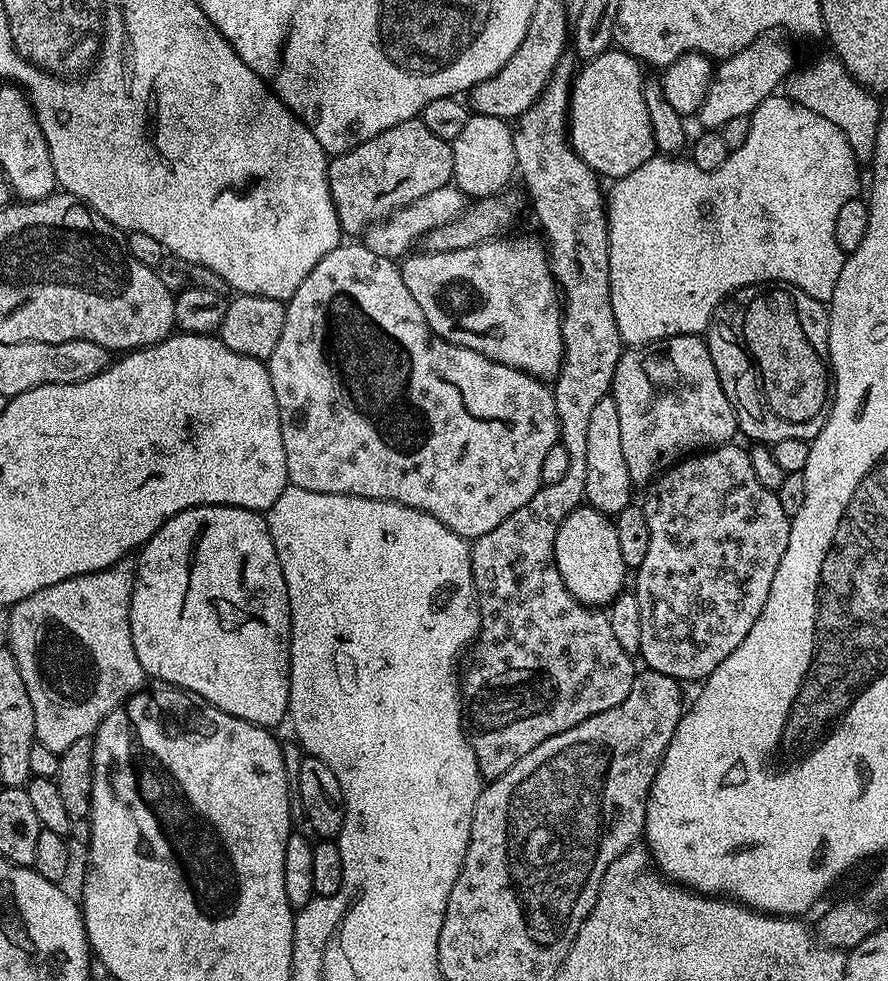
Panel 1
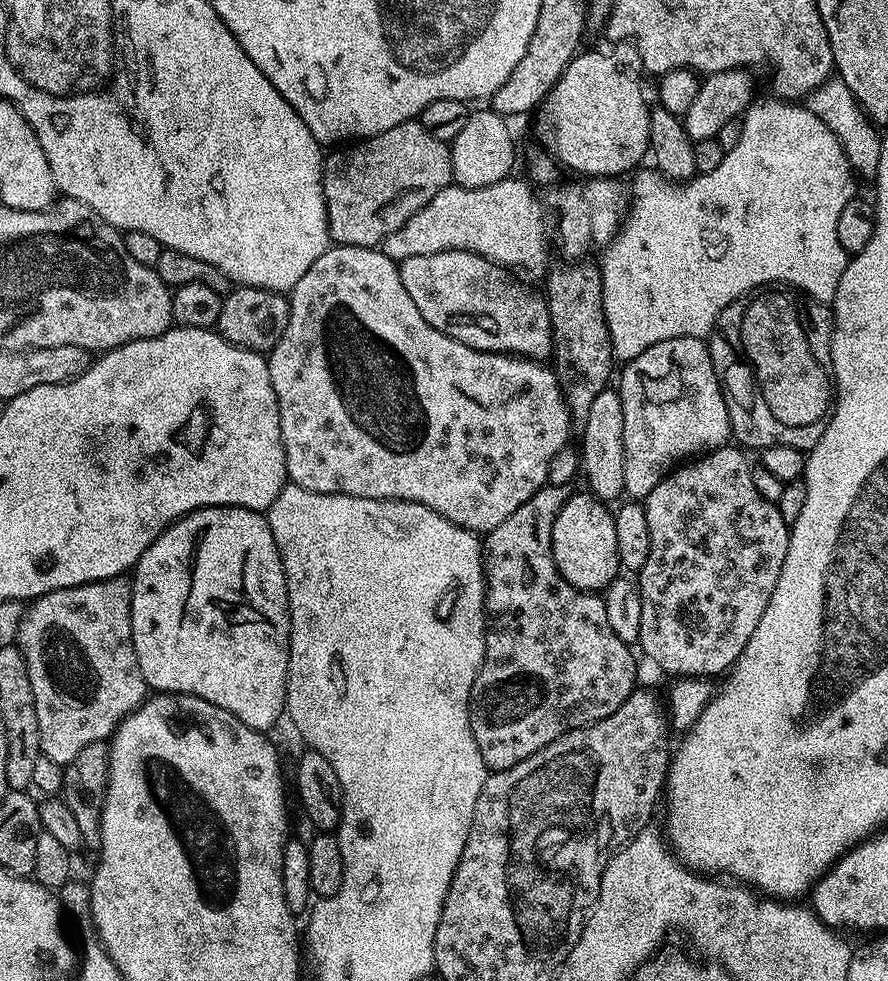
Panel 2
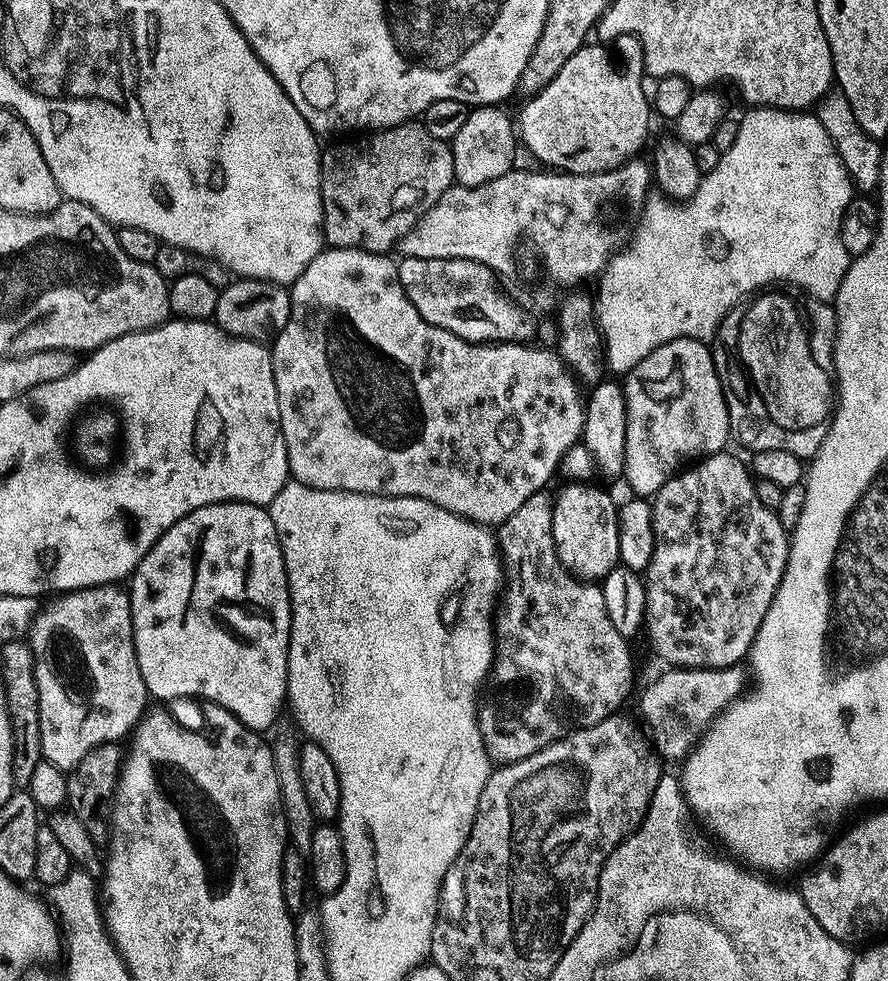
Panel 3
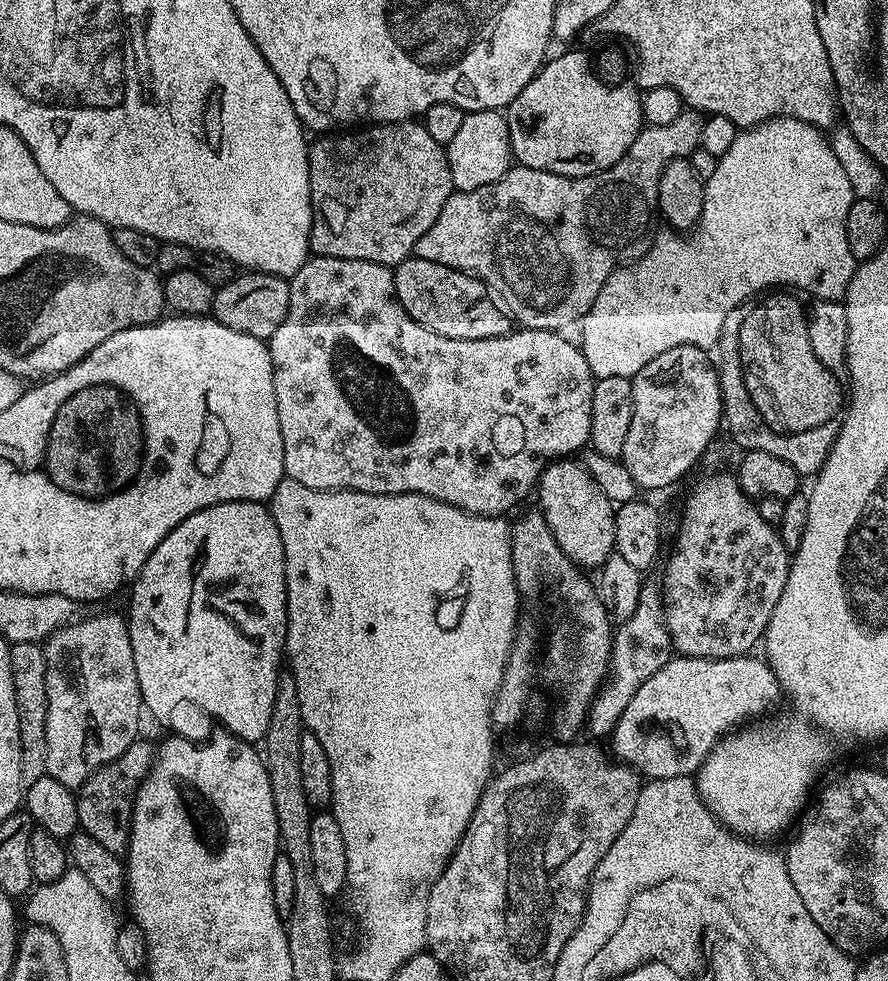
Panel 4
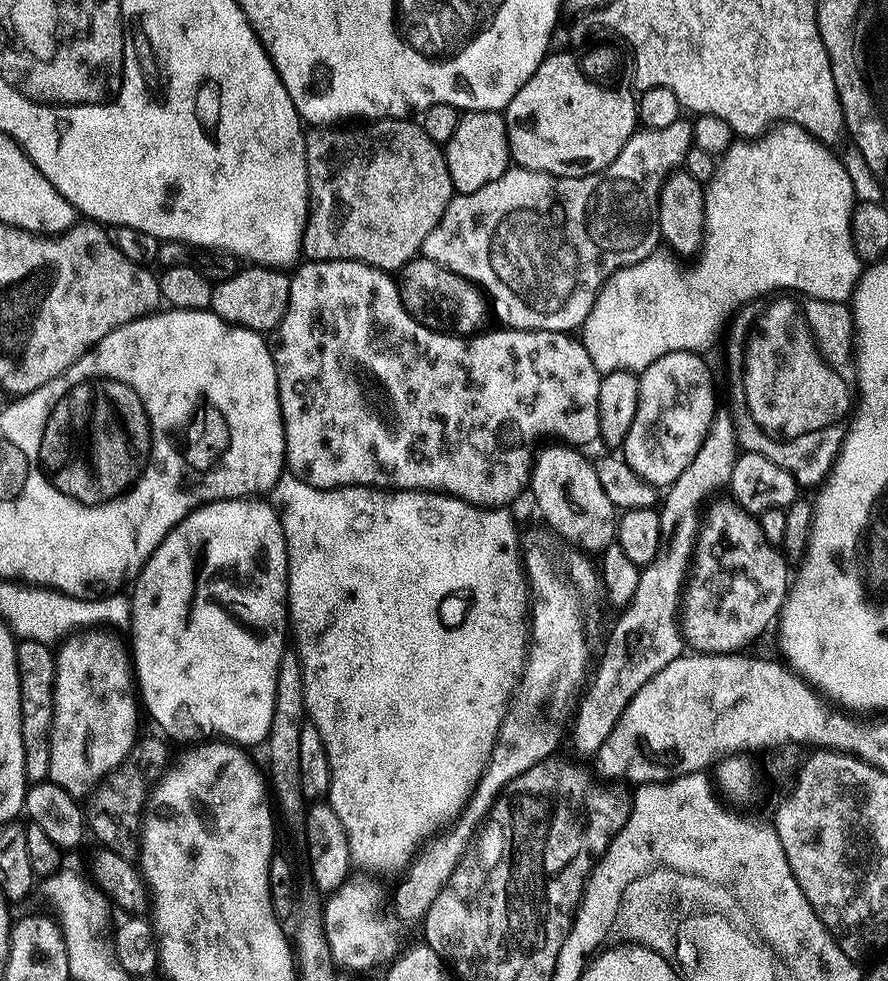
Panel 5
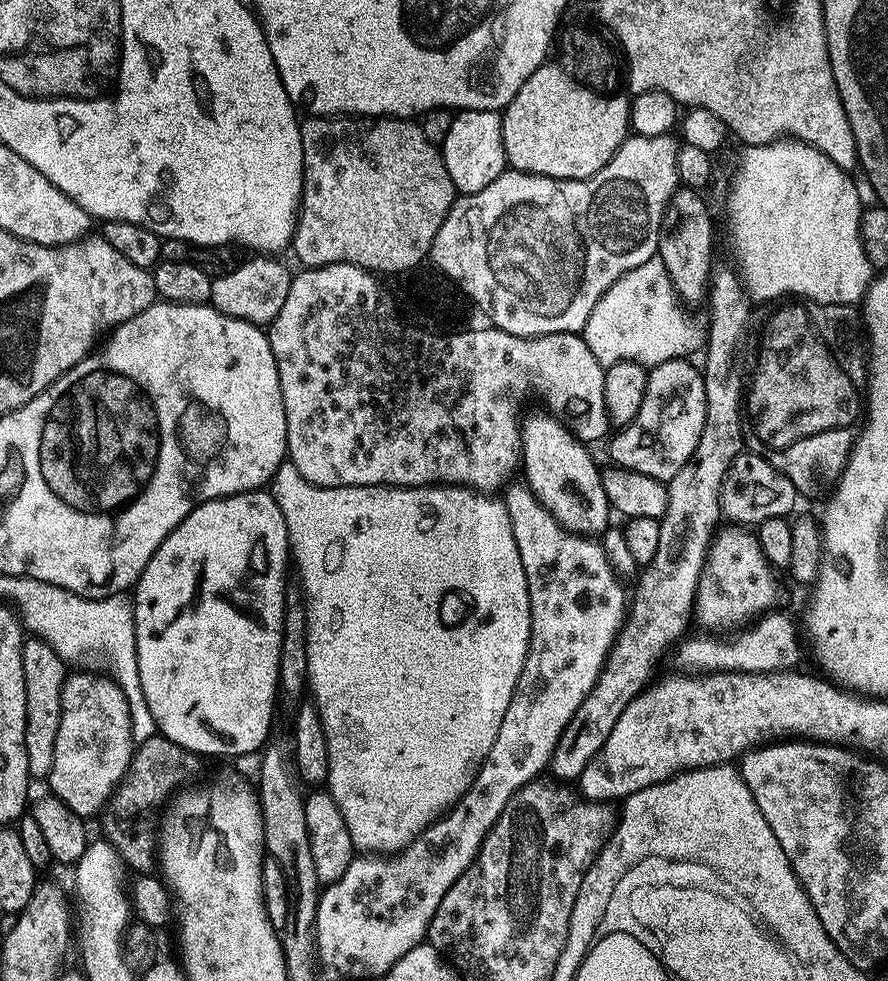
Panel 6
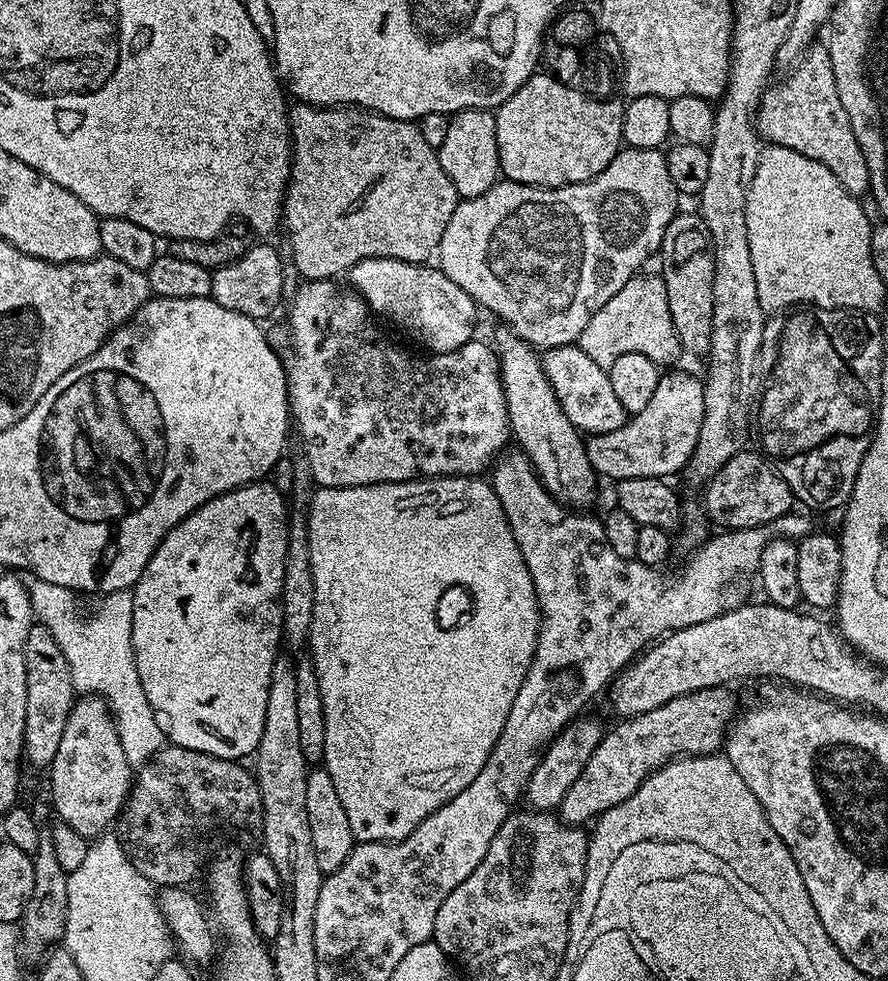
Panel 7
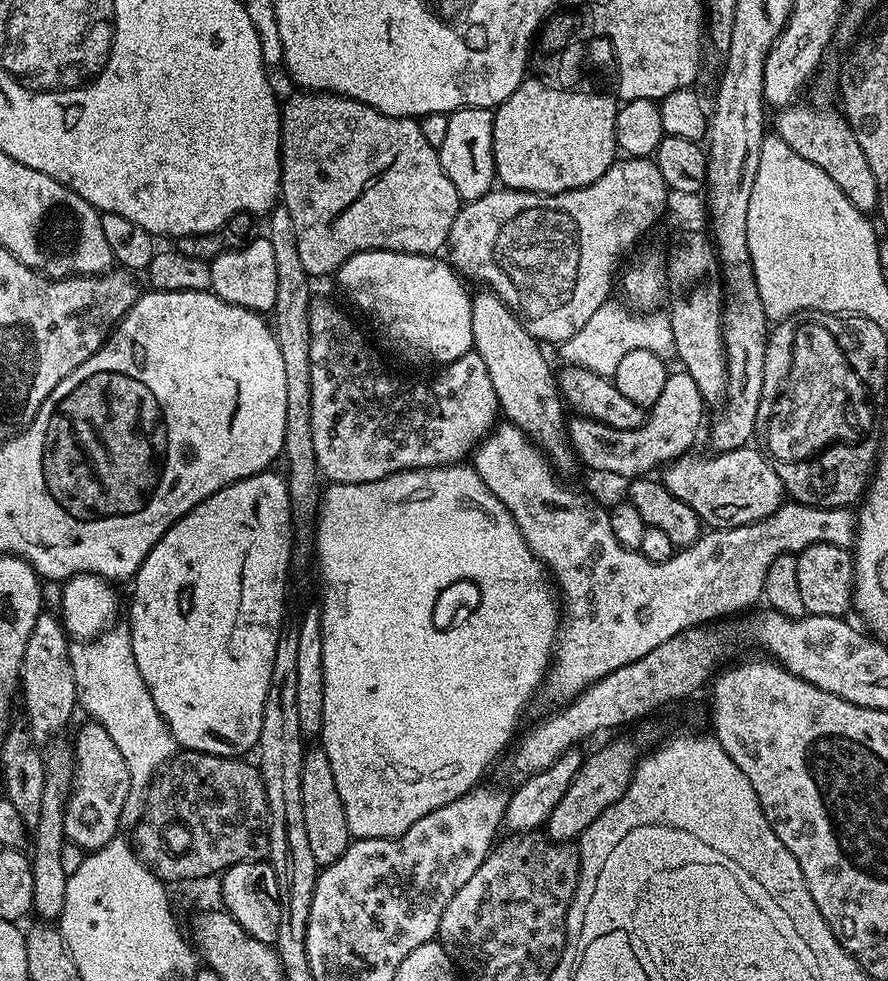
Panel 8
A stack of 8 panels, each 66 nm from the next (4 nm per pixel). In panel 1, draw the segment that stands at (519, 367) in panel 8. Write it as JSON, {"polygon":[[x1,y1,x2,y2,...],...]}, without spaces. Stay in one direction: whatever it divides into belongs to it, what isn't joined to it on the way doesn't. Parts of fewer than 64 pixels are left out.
{"polygon":[[581,506,575,508,562,522,562,526,556,535,554,546,558,574,562,574,562,582,578,602,589,606,607,606,611,604,615,596,625,591,624,579,629,579,630,570,622,562,622,553,618,550,618,530,613,517,606,512,599,512,597,508]]}

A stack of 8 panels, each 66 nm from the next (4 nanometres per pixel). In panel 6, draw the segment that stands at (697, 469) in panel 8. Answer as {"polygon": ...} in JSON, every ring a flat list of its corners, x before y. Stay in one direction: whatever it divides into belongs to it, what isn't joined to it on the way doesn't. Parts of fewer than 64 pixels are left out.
{"polygon":[[747,450,734,458,730,470,720,487,720,510,725,521,733,520,731,523,736,526,759,526,770,518,788,518,793,515,792,507,798,501,796,487,764,456,759,456]]}

